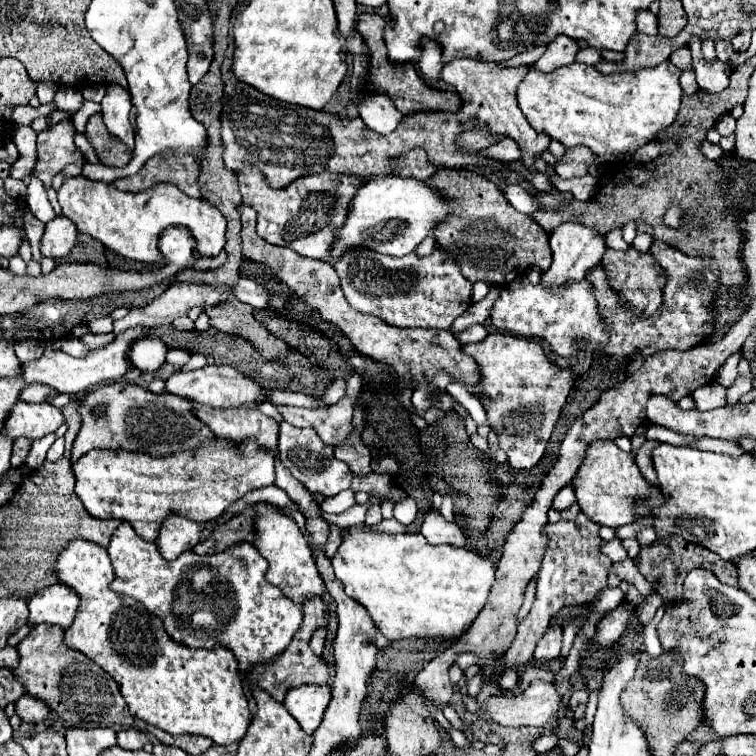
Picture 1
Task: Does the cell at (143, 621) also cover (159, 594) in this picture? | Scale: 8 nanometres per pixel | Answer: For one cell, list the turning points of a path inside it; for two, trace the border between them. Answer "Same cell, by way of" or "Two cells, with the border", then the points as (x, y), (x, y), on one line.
Two cells, with the border (113, 566), (114, 580), (110, 583), (111, 590), (117, 594), (136, 598), (149, 612), (152, 612), (163, 621), (167, 634), (177, 644), (191, 648)

